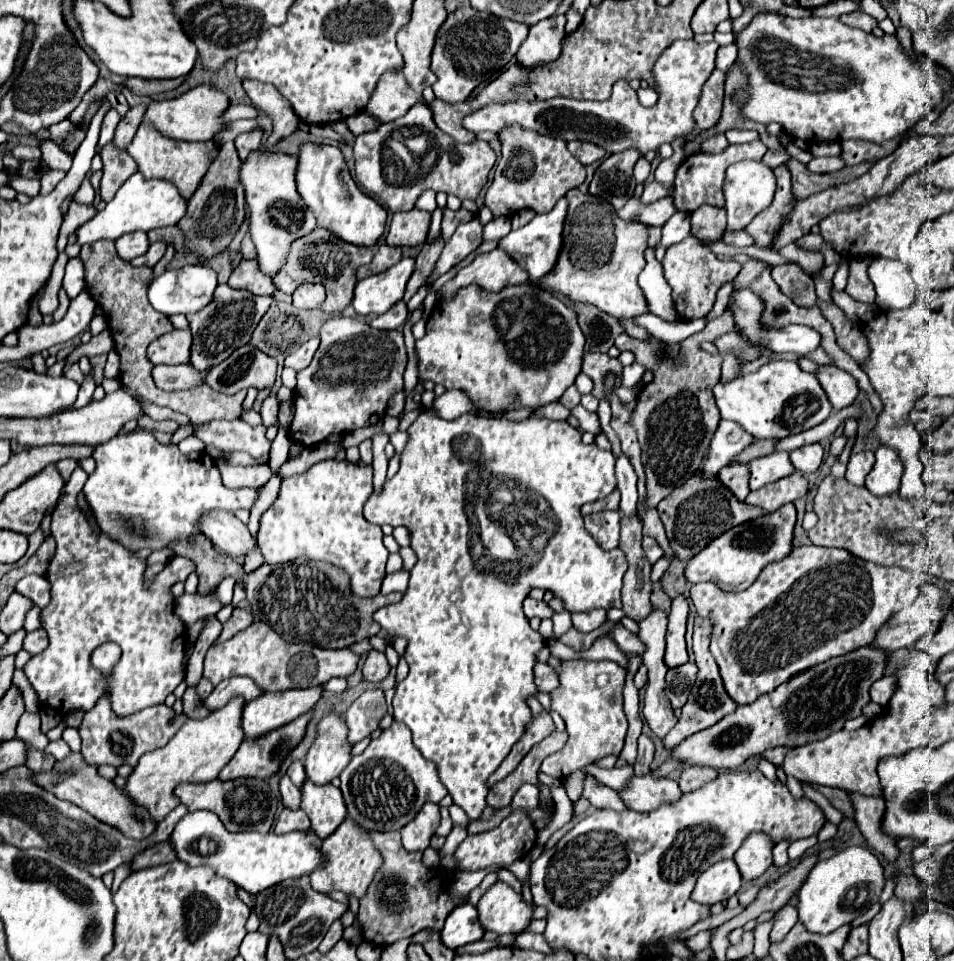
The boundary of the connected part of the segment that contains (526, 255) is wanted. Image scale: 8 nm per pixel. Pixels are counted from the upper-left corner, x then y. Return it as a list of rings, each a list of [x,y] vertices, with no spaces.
[[[561,198],[555,208],[547,214],[539,214],[535,216],[529,224],[525,224],[523,228],[519,230],[513,230],[509,232],[505,238],[501,238],[501,244],[499,248],[503,248],[509,256],[515,256],[515,260],[519,264],[523,264],[523,268],[529,272],[531,276],[531,282],[537,282],[539,278],[547,276],[555,264],[557,264],[557,258],[559,258],[559,252],[561,252],[561,238],[563,238],[563,224],[565,224],[565,216],[567,216],[567,198]]]

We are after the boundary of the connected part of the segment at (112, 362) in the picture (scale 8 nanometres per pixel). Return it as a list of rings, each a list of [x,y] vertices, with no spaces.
[[[113,349],[108,353],[108,358],[104,368],[104,378],[117,377],[120,374],[120,358]]]

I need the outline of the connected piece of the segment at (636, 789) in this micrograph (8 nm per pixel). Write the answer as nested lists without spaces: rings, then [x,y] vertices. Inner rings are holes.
[[[653,774],[633,776],[629,784],[619,790],[619,798],[635,812],[651,812],[663,804],[671,804],[681,798],[681,790],[671,778],[657,778]]]

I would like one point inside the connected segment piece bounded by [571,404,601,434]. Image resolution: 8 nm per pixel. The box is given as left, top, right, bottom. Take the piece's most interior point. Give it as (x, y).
(588, 421)

